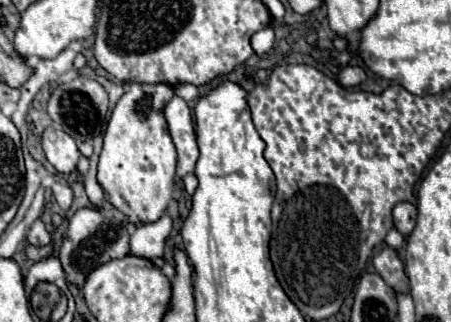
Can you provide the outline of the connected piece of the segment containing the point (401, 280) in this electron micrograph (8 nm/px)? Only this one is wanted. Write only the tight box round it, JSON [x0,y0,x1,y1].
[373,247,409,293]

